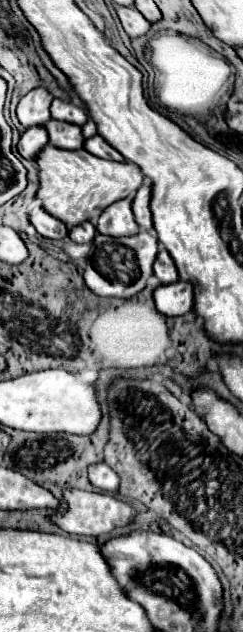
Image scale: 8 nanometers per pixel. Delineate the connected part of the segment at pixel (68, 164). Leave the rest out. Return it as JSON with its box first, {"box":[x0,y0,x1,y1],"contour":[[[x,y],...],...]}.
{"box":[36,145,144,231],"contour":[[[46,145],[38,153],[36,163],[40,167],[40,189],[36,197],[42,201],[42,209],[54,215],[56,219],[60,219],[68,231],[84,221],[96,223],[98,215],[108,205],[124,197],[130,197],[142,185],[142,179],[144,179],[144,175],[134,163],[106,161],[106,159],[90,155],[84,149],[66,151],[66,149]]]}

